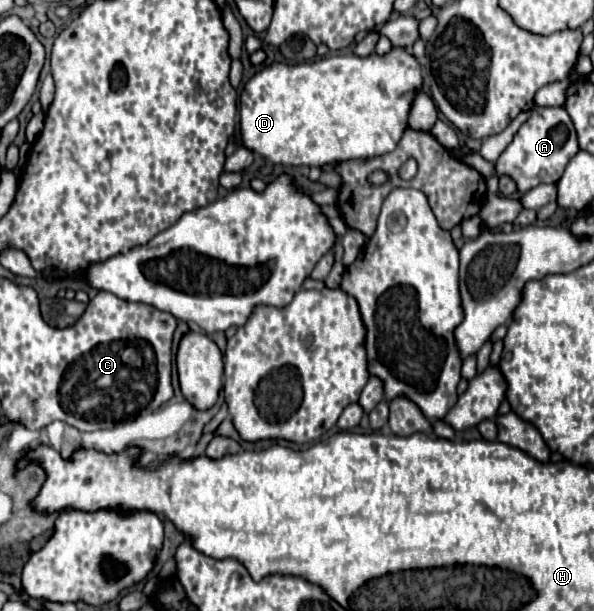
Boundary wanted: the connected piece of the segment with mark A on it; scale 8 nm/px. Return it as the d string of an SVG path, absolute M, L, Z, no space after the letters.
M534 108L532 116L516 132L514 140L496 160L496 172L508 174L516 180L518 190L524 194L538 184L558 182L570 158L578 152L576 132L572 120L564 108Z

